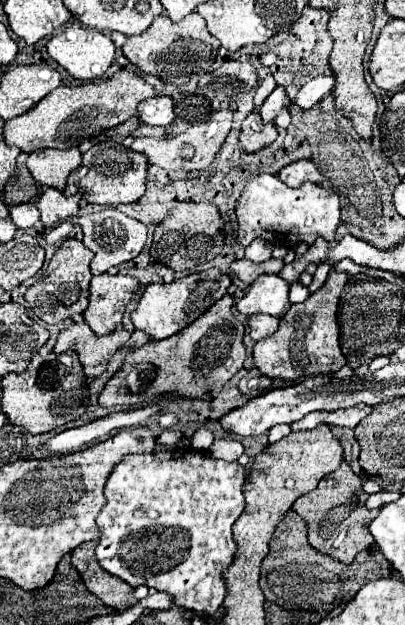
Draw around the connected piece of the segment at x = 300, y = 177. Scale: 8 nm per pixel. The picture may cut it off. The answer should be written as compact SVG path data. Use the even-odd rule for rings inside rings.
M301 159L301 161L295 161L287 167L283 167L279 171L279 179L283 179L287 183L287 187L299 187L307 181L311 181L311 183L323 181L319 169L313 165L313 161L307 161L307 159Z

